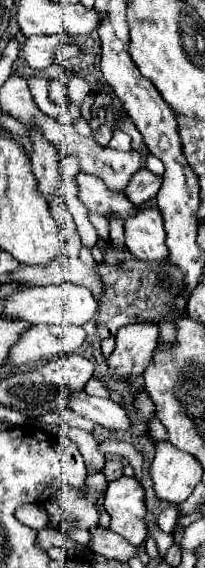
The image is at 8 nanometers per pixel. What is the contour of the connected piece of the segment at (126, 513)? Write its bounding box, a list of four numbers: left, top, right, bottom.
[105,477,147,547]

